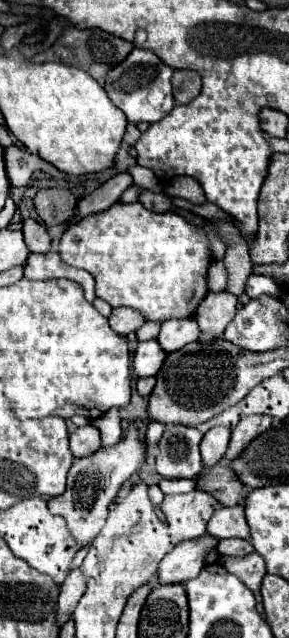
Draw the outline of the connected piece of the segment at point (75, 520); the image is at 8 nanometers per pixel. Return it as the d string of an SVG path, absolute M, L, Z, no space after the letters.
M130 427L128 435L124 435L118 445L108 447L108 449L100 449L94 455L88 455L84 459L74 461L72 469L68 471L66 491L62 495L50 499L48 507L52 509L54 515L60 515L66 519L68 531L80 549L88 547L96 539L96 535L100 533L100 529L106 521L110 501L118 495L120 485L132 473L138 471L138 467L144 463L144 459L146 459L146 447L140 443L136 427Z

